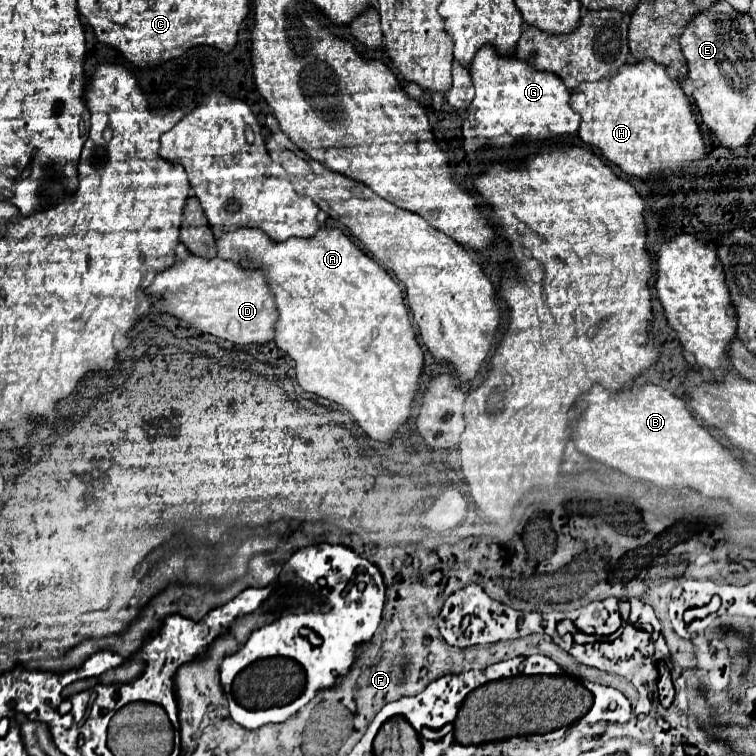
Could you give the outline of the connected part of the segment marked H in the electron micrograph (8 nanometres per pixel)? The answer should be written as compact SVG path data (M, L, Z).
M651 58L641 62L625 62L615 76L601 78L597 82L581 82L571 90L569 104L581 114L579 136L585 144L599 148L601 154L617 164L625 174L647 178L659 170L679 170L687 162L697 162L703 158L703 138L699 124L693 116L689 98L685 96L681 84L669 76L669 68L657 64Z

